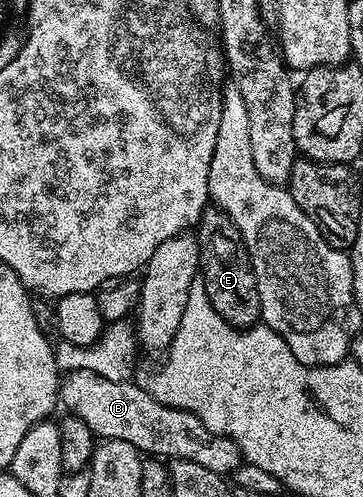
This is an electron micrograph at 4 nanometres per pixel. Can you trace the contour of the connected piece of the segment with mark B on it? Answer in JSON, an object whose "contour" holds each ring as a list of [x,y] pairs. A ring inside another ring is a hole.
{"contour":[[[72,370],[63,375],[60,383],[59,401],[65,406],[71,417],[83,420],[86,428],[90,428],[97,439],[113,438],[114,440],[126,440],[134,444],[134,448],[144,456],[155,456],[161,460],[190,460],[194,464],[202,464],[202,468],[210,468],[215,474],[231,475],[242,465],[242,455],[238,444],[234,444],[232,438],[218,436],[198,420],[189,410],[179,410],[173,406],[162,404],[143,385],[135,386],[135,381],[119,382],[108,380],[104,376],[96,375],[86,370]]]}

